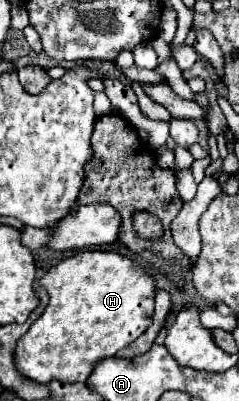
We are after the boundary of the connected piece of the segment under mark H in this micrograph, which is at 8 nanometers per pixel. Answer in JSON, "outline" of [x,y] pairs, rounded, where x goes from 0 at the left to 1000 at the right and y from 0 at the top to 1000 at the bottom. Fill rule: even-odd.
{"outline":[[[351,626],[285,641],[226,661],[167,706],[209,731],[209,756],[176,791],[142,800],[142,810],[75,845],[67,865],[75,920],[92,935],[159,955],[201,955],[218,945],[259,955],[360,950],[410,900],[477,890],[502,870],[536,865],[636,810],[653,741],[644,691],[619,686],[569,651],[510,641],[485,626]]]}

